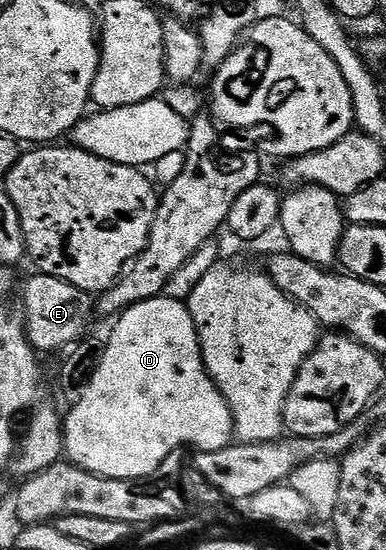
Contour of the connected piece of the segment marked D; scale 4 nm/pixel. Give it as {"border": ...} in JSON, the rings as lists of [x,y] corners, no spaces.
{"border":[[[159,297],[149,299],[143,303],[137,303],[123,311],[117,316],[114,328],[110,331],[110,339],[105,340],[106,348],[104,349],[104,357],[100,361],[100,365],[96,369],[96,373],[92,373],[92,381],[88,381],[88,385],[84,389],[82,396],[73,404],[74,407],[70,412],[64,415],[64,455],[69,462],[83,467],[86,471],[91,471],[97,475],[103,475],[109,479],[139,479],[140,477],[148,477],[156,469],[160,469],[160,465],[169,455],[175,454],[179,449],[177,447],[199,447],[199,452],[219,451],[225,447],[231,446],[234,434],[234,418],[228,409],[228,401],[224,401],[224,397],[220,393],[220,389],[212,381],[212,377],[206,372],[206,366],[202,360],[202,350],[200,349],[200,341],[196,333],[196,325],[190,316],[189,306],[185,302],[174,299]]]}

